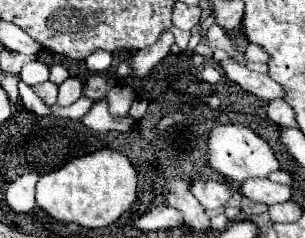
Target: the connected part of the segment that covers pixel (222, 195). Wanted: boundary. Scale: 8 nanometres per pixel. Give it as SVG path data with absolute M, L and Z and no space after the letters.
M196 182L190 192L198 198L198 202L206 210L220 210L226 206L226 202L236 192L232 186L220 184L220 182Z

